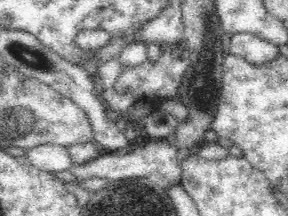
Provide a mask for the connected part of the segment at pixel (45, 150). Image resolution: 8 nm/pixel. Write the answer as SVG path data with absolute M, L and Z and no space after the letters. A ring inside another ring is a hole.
M37 145L27 149L24 156L34 167L50 173L66 171L73 164L71 154L61 145Z

